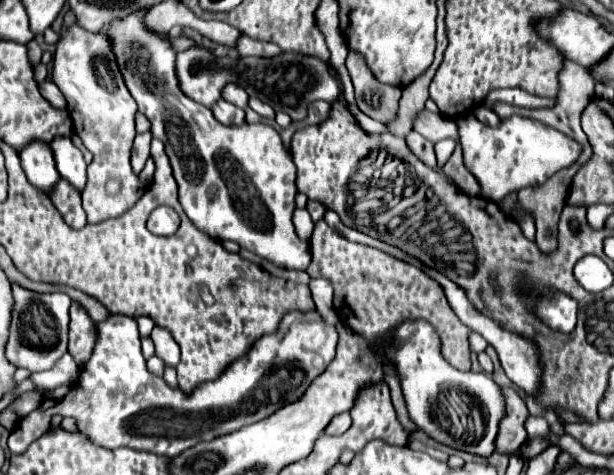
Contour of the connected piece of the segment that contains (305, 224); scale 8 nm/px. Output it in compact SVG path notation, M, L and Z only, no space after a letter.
M295 210L293 214L293 224L295 224L295 230L297 230L297 236L305 242L309 242L311 234L313 234L313 220L309 216L307 210Z

